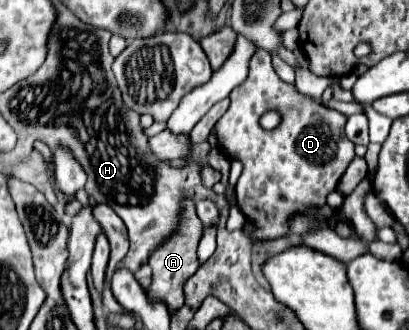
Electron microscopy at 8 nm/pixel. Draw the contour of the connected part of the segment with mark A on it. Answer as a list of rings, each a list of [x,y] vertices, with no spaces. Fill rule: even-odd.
[[[183,198],[181,200],[181,214],[179,214],[179,218],[181,220],[179,220],[177,228],[171,232],[171,236],[165,242],[161,242],[149,254],[149,266],[153,270],[153,282],[151,282],[151,288],[149,288],[149,296],[155,298],[155,300],[167,302],[169,310],[179,310],[185,304],[183,295],[184,284],[199,267],[199,262],[195,258],[195,250],[197,250],[199,234],[201,234],[203,226],[199,226],[199,218],[195,214],[195,202],[191,198]]]

